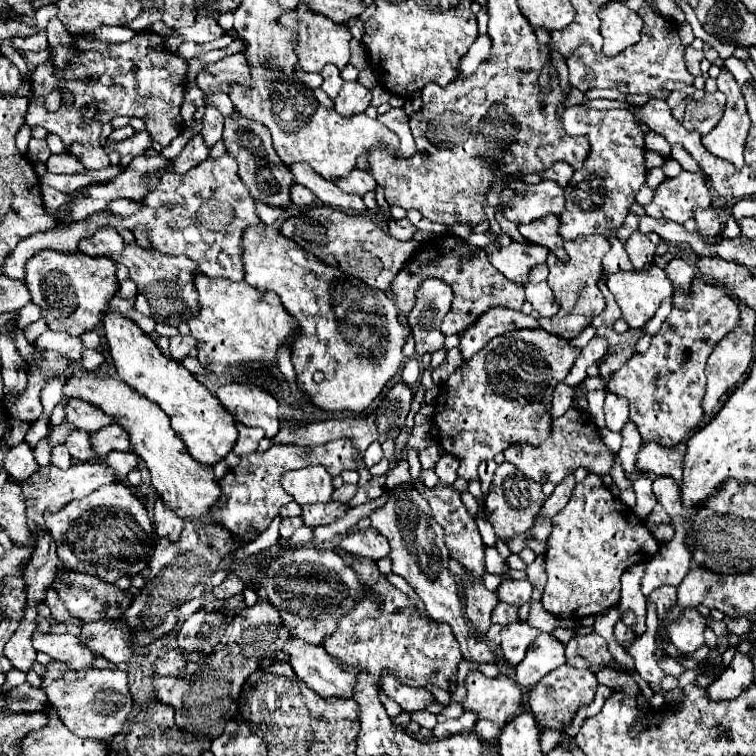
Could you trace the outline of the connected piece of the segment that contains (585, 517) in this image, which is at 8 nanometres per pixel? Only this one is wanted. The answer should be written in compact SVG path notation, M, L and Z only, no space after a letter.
M589 473L585 481L577 483L569 505L551 519L553 531L547 541L547 585L543 591L543 607L559 619L581 619L587 615L597 615L605 607L619 603L619 577L623 571L635 563L643 563L659 551L657 539L643 527L637 525L637 515L603 485L601 477Z

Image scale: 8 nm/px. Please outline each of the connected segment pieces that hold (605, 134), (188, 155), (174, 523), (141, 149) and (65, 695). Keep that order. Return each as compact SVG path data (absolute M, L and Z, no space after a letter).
M573 105L563 111L563 129L567 135L588 134L590 152L583 167L575 171L573 179L565 187L567 207L559 217L561 237L565 241L575 241L577 237L595 233L607 237L612 250L602 260L605 281L613 273L633 271L633 265L625 255L625 247L619 243L615 233L625 221L627 209L635 203L637 191L645 183L645 135L631 111L587 109L583 105Z
M199 133L185 145L185 149L181 151L181 155L177 157L177 159L173 159L173 171L177 173L185 173L185 171L189 171L193 165L199 165L199 163L203 163L203 161L207 161L209 159L209 147L205 145L205 139L201 139L199 137Z
M161 499L155 501L155 529L159 537L167 537L171 541L177 541L179 533L183 531L183 517L179 517L173 509L169 509Z
M135 131L131 137L125 139L125 155L141 157L151 149L151 137L147 131Z
M51 661L39 687L49 703L59 711L61 721L77 735L91 739L111 739L115 733L123 731L123 723L131 711L131 695L127 687L125 671L111 669L85 669L81 673L67 669L61 661Z

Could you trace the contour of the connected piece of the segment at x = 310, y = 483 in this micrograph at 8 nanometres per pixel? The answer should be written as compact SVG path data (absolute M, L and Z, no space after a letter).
M319 465L285 473L285 477L281 477L281 485L299 505L333 501L331 475Z

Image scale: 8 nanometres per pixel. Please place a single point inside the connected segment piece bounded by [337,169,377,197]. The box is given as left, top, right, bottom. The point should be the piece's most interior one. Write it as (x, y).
(361, 183)

